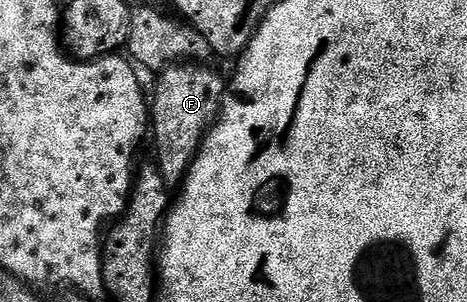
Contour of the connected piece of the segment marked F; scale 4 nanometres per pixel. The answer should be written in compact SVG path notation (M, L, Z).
M199 61L176 63L158 76L155 92L149 95L149 135L155 138L155 156L153 162L158 167L161 177L168 185L182 184L183 178L195 159L195 154L203 144L207 132L219 118L219 109L223 106L225 79L218 75L213 68Z

